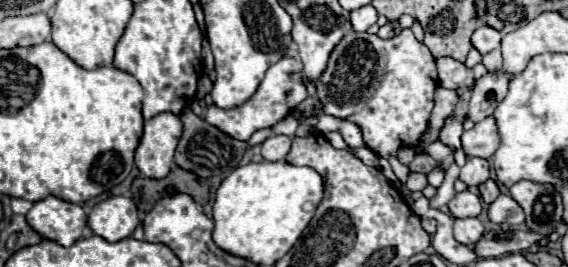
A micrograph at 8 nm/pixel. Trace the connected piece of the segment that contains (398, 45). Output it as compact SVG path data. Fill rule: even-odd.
M409 28L389 40L351 32L331 52L327 70L315 86L325 114L357 124L367 148L391 158L399 154L399 148L421 144L429 130L439 76L431 50Z

